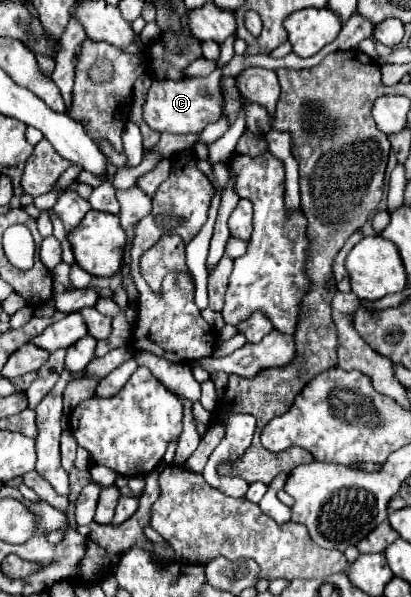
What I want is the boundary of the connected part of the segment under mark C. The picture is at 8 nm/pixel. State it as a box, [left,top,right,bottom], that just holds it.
[144,71,224,133]

